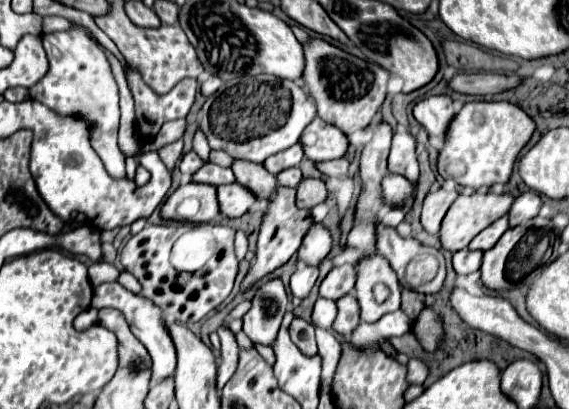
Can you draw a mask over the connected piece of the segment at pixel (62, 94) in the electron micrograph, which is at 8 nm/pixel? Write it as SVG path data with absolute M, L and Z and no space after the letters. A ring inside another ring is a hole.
M74 25L70 31L50 33L44 37L44 49L50 61L48 73L36 83L36 89L30 87L30 97L40 101L42 105L50 107L62 115L82 115L92 125L92 149L102 159L108 175L112 179L124 179L124 155L118 149L118 85L114 81L110 63L104 55L104 49L92 39L92 35L84 29Z

